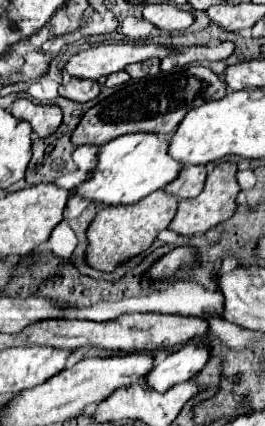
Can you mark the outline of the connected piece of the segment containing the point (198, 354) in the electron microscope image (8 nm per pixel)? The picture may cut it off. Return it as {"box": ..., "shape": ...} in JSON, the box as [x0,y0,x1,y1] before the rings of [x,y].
{"box":[143,344,209,392],"shape":[[[187,344],[179,352],[173,352],[165,360],[157,362],[143,380],[151,390],[167,392],[171,386],[191,380],[205,366],[207,358],[209,358],[207,346]]]}

